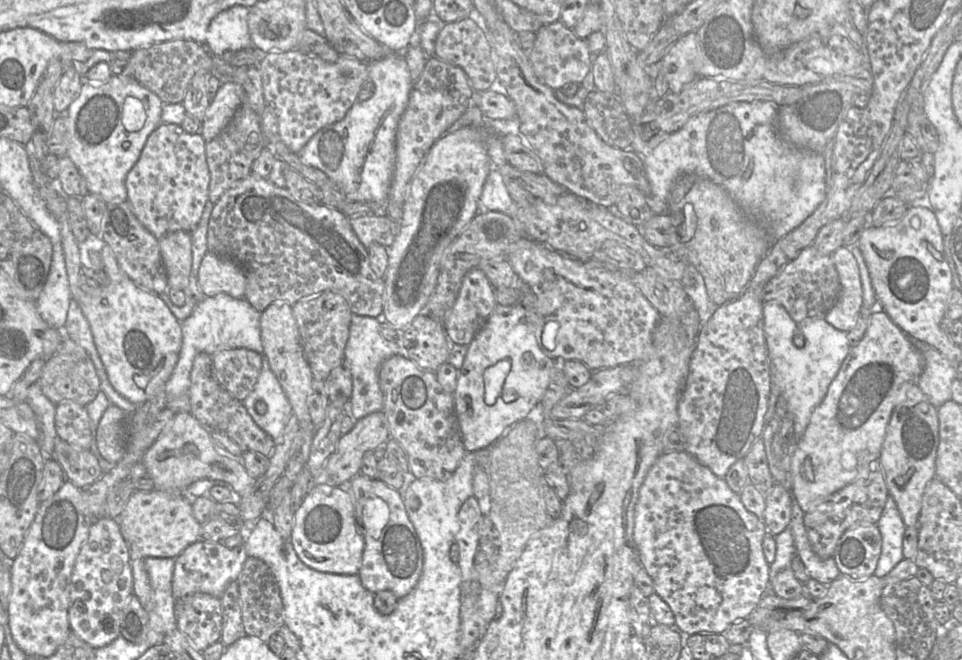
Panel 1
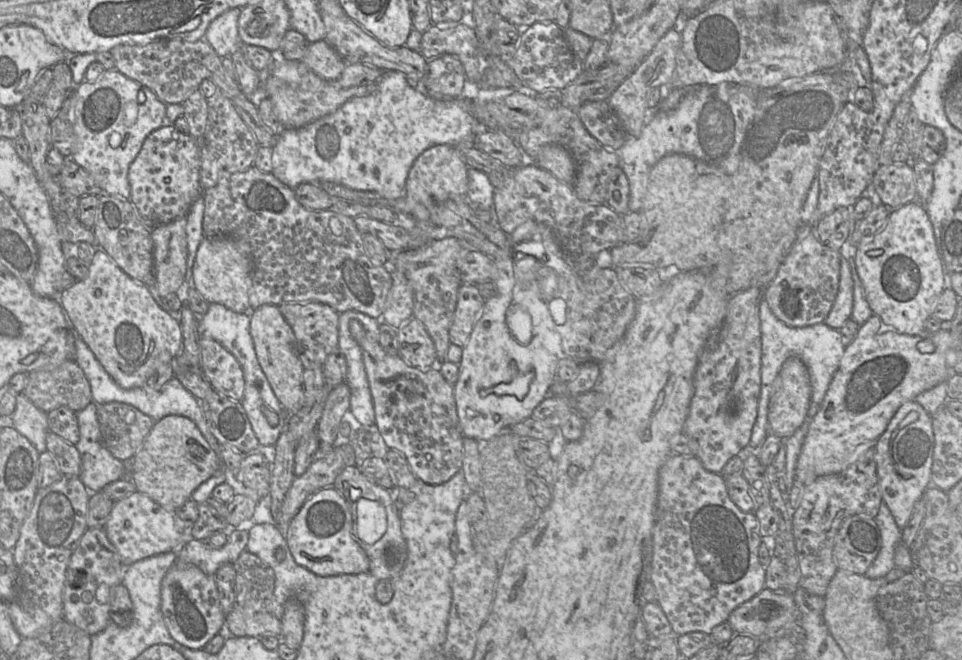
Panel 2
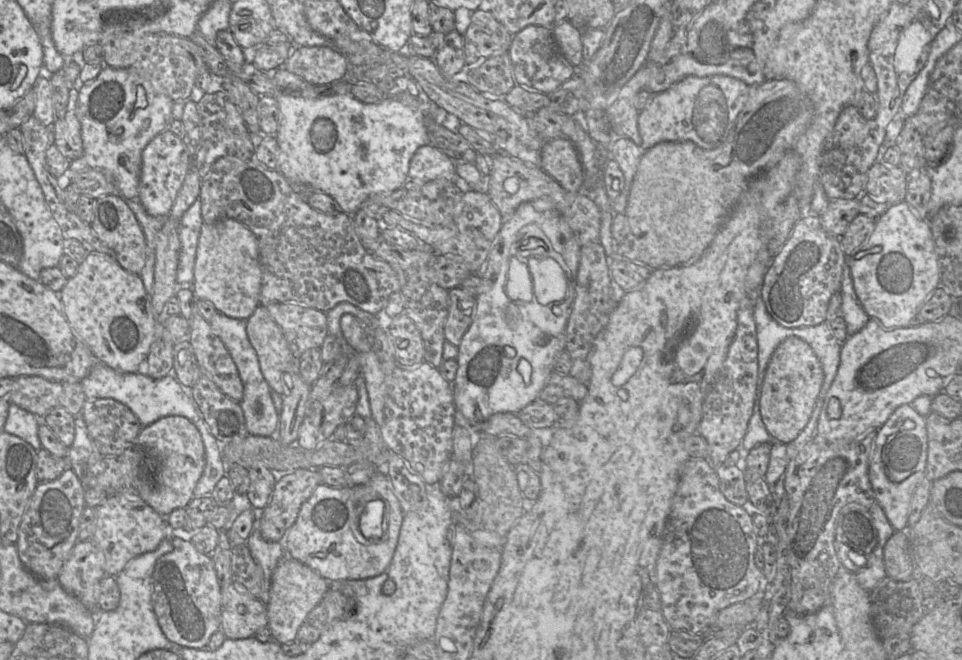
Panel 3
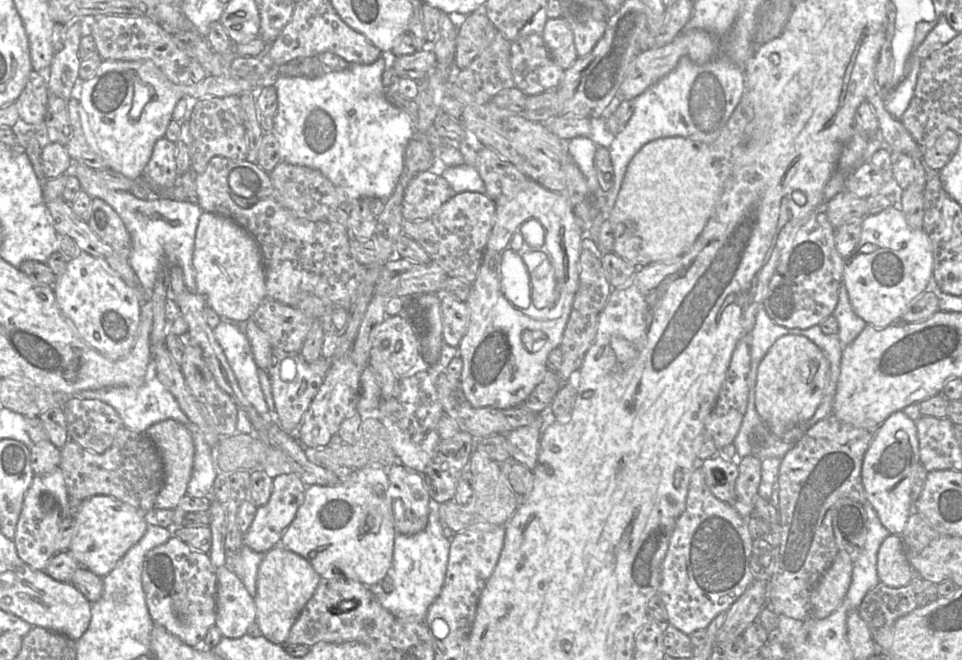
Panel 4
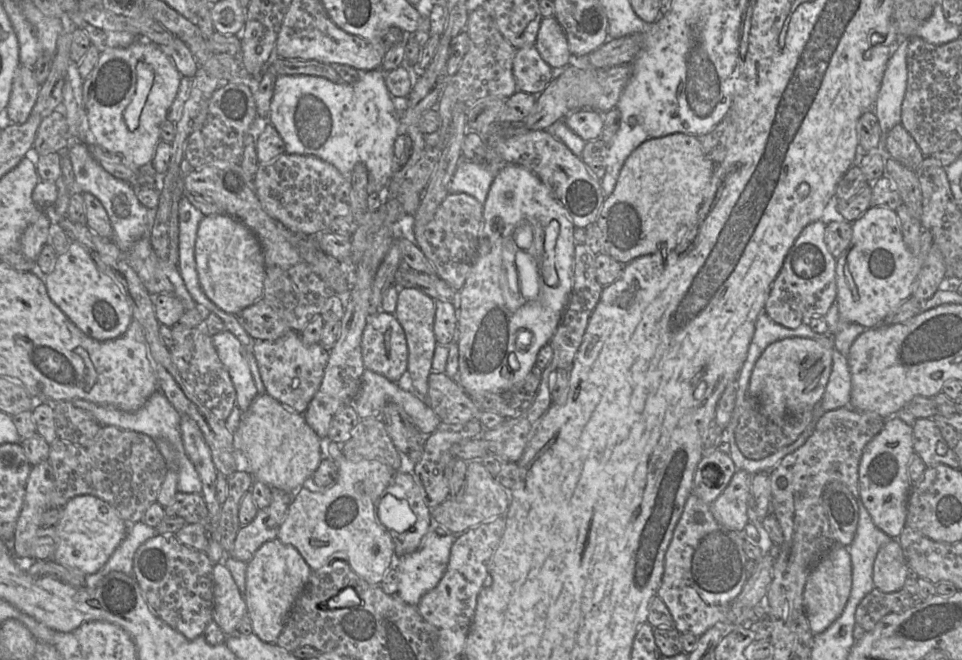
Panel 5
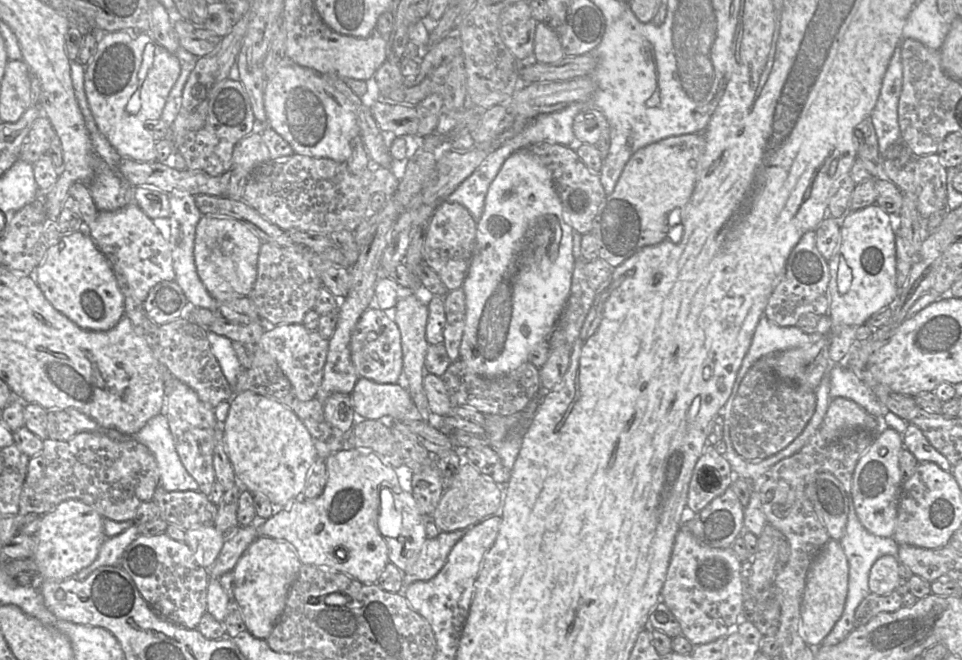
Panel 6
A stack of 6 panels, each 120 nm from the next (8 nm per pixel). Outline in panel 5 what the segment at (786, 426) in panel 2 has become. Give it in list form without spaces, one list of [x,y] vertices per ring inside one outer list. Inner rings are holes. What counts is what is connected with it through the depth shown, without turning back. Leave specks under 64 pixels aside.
[[[789,337],[770,344],[756,361],[748,385],[749,396],[759,404],[760,410],[768,418],[785,418],[800,411],[813,410],[819,405],[832,368],[832,348],[826,348],[818,341]]]

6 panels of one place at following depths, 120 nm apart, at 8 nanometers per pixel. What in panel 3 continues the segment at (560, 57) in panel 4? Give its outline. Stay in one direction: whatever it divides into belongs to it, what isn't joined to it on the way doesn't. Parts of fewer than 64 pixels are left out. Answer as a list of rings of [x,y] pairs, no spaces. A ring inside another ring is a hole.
[[[568,19],[555,22],[551,30],[566,60],[575,68],[580,68],[584,63],[582,53],[582,31],[573,26]]]

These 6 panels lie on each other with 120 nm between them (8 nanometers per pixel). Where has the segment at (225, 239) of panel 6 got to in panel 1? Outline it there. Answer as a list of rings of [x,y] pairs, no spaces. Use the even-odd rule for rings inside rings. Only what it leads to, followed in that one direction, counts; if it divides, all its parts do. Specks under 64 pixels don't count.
[[[207,251],[197,274],[200,290],[206,297],[226,293],[234,298],[244,298],[246,276],[243,268],[229,258],[220,258]]]

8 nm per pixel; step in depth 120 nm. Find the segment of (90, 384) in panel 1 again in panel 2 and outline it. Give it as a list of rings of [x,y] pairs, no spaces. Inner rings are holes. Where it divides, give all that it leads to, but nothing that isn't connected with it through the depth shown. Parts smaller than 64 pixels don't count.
[[[75,359],[52,370],[29,372],[22,393],[46,413],[60,406],[79,412],[92,401],[90,384]]]

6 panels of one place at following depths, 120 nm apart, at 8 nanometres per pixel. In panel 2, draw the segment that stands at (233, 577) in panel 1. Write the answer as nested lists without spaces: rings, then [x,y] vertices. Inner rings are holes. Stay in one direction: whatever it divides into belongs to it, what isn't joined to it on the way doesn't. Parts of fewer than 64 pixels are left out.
[[[234,529],[229,531],[227,542],[220,548],[210,547],[206,541],[189,538],[178,547],[178,563],[194,565],[205,574],[214,576],[226,563],[234,563],[246,550],[249,532]]]

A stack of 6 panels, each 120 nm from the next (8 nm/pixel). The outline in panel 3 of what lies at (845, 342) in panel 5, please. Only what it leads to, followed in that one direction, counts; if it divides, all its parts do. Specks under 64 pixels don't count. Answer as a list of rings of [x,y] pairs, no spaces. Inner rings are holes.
[[[847,260],[843,267],[840,293],[842,299],[840,316],[845,320],[848,336],[851,336],[860,331],[871,318],[856,296]]]

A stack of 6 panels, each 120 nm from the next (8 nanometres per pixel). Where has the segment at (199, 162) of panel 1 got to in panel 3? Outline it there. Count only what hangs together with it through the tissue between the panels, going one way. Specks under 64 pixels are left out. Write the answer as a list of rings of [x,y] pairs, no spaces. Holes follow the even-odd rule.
[[[170,130],[155,136],[142,151],[138,200],[151,216],[167,216],[172,209],[187,172],[190,155],[183,140]]]

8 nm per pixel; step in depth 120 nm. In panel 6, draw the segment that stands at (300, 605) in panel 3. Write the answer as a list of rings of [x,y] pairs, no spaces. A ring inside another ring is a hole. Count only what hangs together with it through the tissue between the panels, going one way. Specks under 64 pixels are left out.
[[[267,536],[255,539],[232,570],[234,599],[239,605],[247,630],[258,639],[267,639],[282,614],[289,589],[302,563],[295,550],[286,542]]]

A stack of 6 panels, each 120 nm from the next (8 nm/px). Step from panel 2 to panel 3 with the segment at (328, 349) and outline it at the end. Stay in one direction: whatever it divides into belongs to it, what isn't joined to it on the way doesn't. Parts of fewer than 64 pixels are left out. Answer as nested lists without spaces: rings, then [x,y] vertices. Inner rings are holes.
[[[294,303],[264,306],[282,330],[291,353],[298,361],[307,350],[320,348],[329,334],[325,312]]]

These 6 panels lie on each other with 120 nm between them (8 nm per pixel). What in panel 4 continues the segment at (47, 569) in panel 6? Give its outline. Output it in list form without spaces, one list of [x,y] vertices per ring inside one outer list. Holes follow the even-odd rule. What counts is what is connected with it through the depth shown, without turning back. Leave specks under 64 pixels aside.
[[[94,495],[82,501],[76,512],[76,526],[77,532],[68,550],[80,566],[103,578],[143,537],[148,520],[146,515],[125,502],[111,496]]]

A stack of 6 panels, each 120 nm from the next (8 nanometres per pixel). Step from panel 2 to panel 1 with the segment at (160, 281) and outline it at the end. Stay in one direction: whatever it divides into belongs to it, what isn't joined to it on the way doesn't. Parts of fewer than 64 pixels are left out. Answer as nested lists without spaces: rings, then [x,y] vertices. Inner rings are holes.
[[[177,230],[158,239],[169,288],[183,290],[191,273],[191,233]]]

